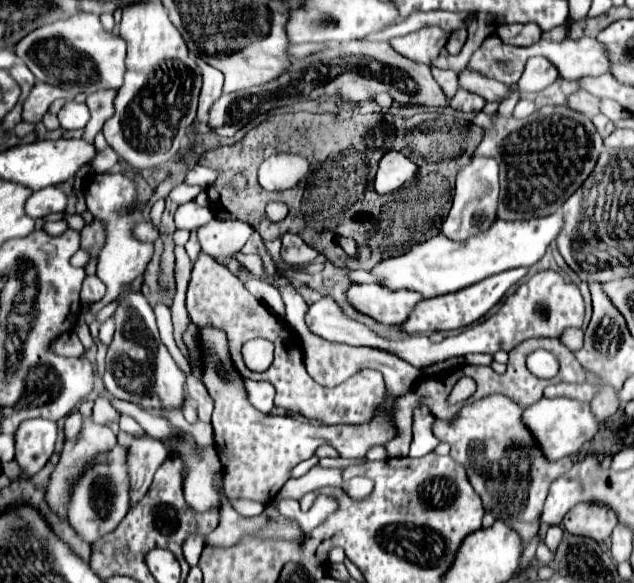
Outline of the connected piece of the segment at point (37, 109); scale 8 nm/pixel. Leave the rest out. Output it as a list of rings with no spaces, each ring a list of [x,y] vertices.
[[[36,83],[34,89],[30,91],[30,97],[24,103],[24,113],[22,119],[28,123],[38,123],[46,115],[48,107],[56,99],[66,99],[70,101],[66,91],[60,91],[60,87],[48,87],[48,83]]]

